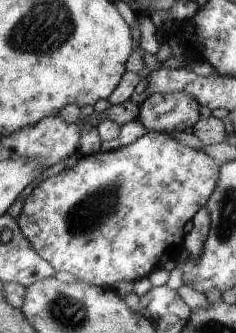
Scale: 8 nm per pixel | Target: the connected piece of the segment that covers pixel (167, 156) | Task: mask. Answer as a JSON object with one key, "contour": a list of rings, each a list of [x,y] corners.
{"contour":[[[146,131],[144,136],[135,140],[128,146],[120,147],[113,151],[99,151],[91,155],[79,154],[78,161],[72,167],[66,167],[60,173],[46,178],[40,182],[29,196],[23,200],[23,208],[20,215],[17,216],[16,222],[21,233],[30,242],[32,248],[46,262],[49,262],[56,270],[64,272],[72,272],[74,276],[78,276],[84,283],[96,285],[103,289],[110,289],[114,282],[118,280],[134,280],[138,281],[149,275],[149,272],[164,267],[167,262],[178,260],[182,254],[182,236],[184,236],[184,224],[188,220],[192,220],[192,216],[196,215],[206,203],[212,198],[212,194],[216,191],[218,182],[218,164],[215,158],[210,158],[208,154],[192,148],[184,148],[182,144],[178,144],[170,133]]]}

